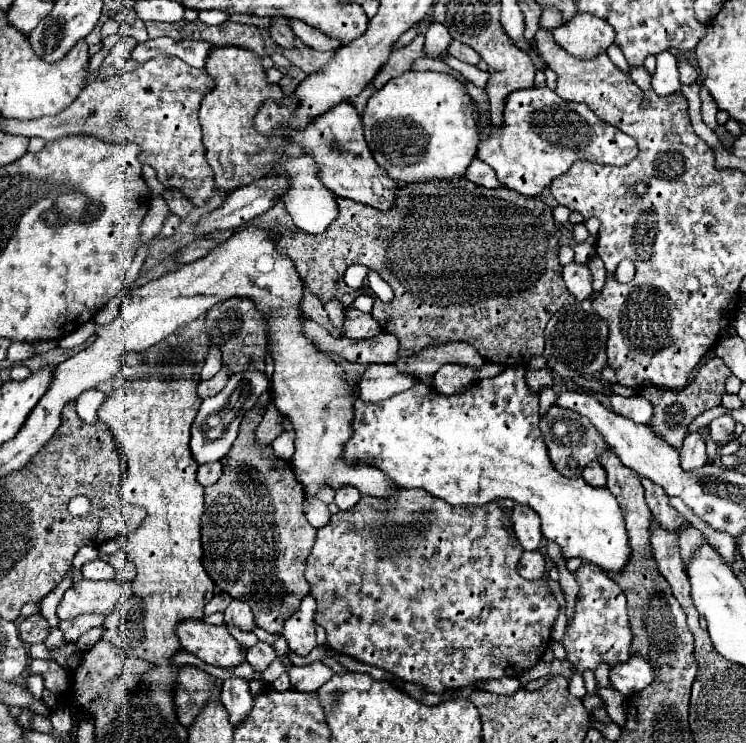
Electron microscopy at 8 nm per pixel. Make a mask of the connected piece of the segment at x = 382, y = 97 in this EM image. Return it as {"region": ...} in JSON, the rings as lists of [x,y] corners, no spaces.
{"region":[[[408,71],[388,81],[370,97],[362,123],[366,143],[378,165],[400,183],[460,177],[476,157],[480,143],[474,101],[464,83],[448,73]]]}

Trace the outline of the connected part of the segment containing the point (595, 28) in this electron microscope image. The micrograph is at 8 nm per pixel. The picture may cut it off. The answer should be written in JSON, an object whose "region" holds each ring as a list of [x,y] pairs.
{"region":[[[578,15],[552,31],[556,43],[574,57],[588,59],[604,53],[614,41],[614,29],[594,15]]]}

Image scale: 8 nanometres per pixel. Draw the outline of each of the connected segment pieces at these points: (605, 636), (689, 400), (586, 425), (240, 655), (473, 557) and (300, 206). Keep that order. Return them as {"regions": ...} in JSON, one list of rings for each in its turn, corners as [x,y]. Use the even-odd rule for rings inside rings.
{"regions":[[[[584,563],[576,571],[576,581],[580,585],[578,603],[574,619],[566,627],[566,635],[562,641],[568,653],[568,661],[578,669],[578,673],[584,673],[586,669],[594,671],[600,663],[608,663],[610,667],[614,667],[622,661],[628,661],[632,633],[628,625],[626,597],[622,589],[592,563]]],[[[720,357],[708,359],[704,365],[700,365],[700,369],[696,369],[694,379],[684,387],[684,389],[660,389],[660,387],[644,387],[642,395],[646,399],[652,401],[654,405],[654,417],[650,421],[650,429],[654,433],[658,433],[660,437],[664,437],[664,441],[668,441],[668,445],[672,445],[674,449],[680,449],[686,433],[688,433],[688,425],[702,415],[704,411],[720,405],[722,395],[724,395],[724,383],[730,377],[730,369],[724,365],[724,361]]],[[[554,405],[550,409],[550,413],[540,421],[540,429],[542,429],[542,437],[548,445],[548,455],[552,459],[554,469],[564,477],[580,477],[582,469],[588,463],[600,459],[600,455],[606,449],[610,449],[610,445],[604,441],[600,431],[590,423],[590,419],[582,417],[580,413],[576,413],[572,409],[562,409],[562,407]]],[[[182,621],[176,629],[182,649],[196,655],[200,661],[232,669],[246,661],[244,647],[230,635],[230,631],[222,625],[208,625],[204,621]]],[[[400,489],[400,493],[394,493],[386,501],[378,501],[374,497],[362,497],[356,509],[332,515],[332,521],[326,527],[318,529],[316,545],[306,563],[306,581],[312,587],[310,591],[312,597],[316,591],[318,601],[316,623],[324,627],[328,635],[326,643],[330,645],[332,651],[350,655],[368,665],[376,665],[408,683],[422,685],[426,693],[442,695],[442,691],[468,687],[474,685],[476,681],[518,677],[524,669],[530,669],[540,661],[542,653],[550,644],[550,631],[558,617],[558,601],[554,599],[546,581],[544,579],[526,581],[516,573],[516,565],[522,551],[524,549],[520,547],[520,543],[512,533],[512,519],[496,503],[488,503],[484,507],[452,507],[444,499],[432,497],[422,489]]],[[[302,155],[302,157],[296,157],[296,159],[282,159],[278,169],[274,169],[274,173],[286,173],[286,171],[292,177],[292,185],[290,185],[288,193],[282,197],[286,211],[292,215],[298,229],[302,229],[306,233],[322,233],[338,217],[336,195],[330,189],[324,187],[324,183],[318,177],[320,169],[318,169],[316,161],[310,159],[308,155]]]]}

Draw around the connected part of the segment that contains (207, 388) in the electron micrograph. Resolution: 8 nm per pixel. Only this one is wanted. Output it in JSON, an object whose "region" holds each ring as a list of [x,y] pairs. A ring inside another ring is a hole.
{"region":[[[224,369],[218,371],[212,379],[208,379],[208,381],[200,381],[200,385],[198,385],[198,395],[200,395],[202,399],[206,399],[206,397],[212,397],[212,395],[220,393],[228,379],[230,379],[230,375],[228,375]]]}

